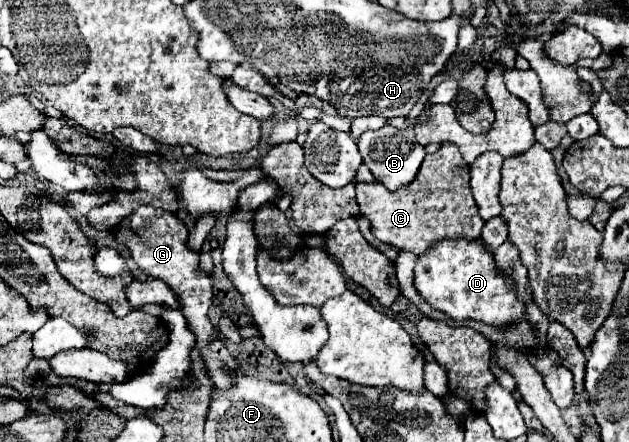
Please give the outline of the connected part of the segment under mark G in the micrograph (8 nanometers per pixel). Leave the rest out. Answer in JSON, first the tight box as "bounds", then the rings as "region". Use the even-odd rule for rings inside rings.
{"bounds":[113,205,237,373],"region":[[[143,205],[133,215],[129,215],[119,223],[119,229],[113,231],[113,239],[133,253],[137,267],[145,275],[161,279],[173,291],[179,291],[181,313],[187,317],[191,331],[197,335],[197,349],[201,351],[205,369],[221,369],[225,373],[235,373],[237,359],[231,357],[225,343],[215,337],[215,329],[207,317],[207,311],[213,305],[213,275],[201,271],[199,267],[201,253],[195,253],[187,247],[189,241],[187,227],[173,213],[151,205]]]}

